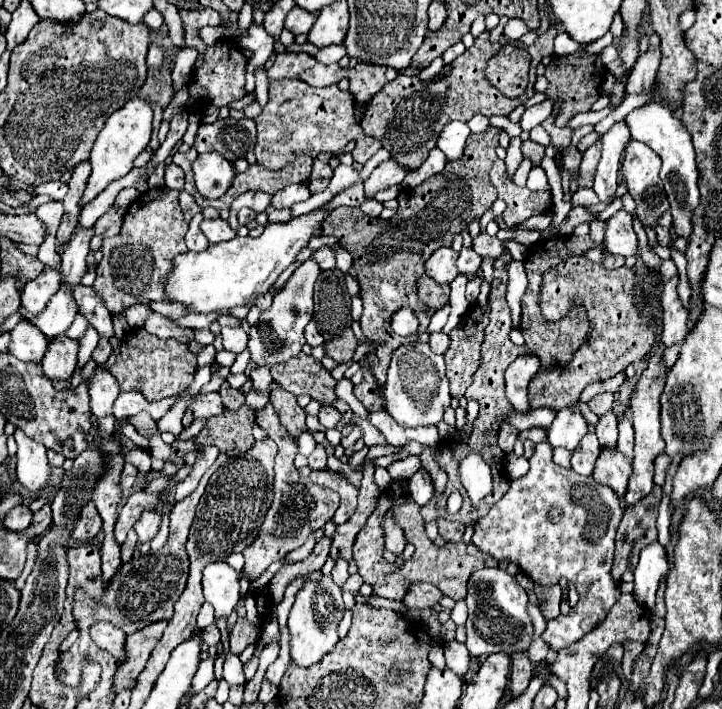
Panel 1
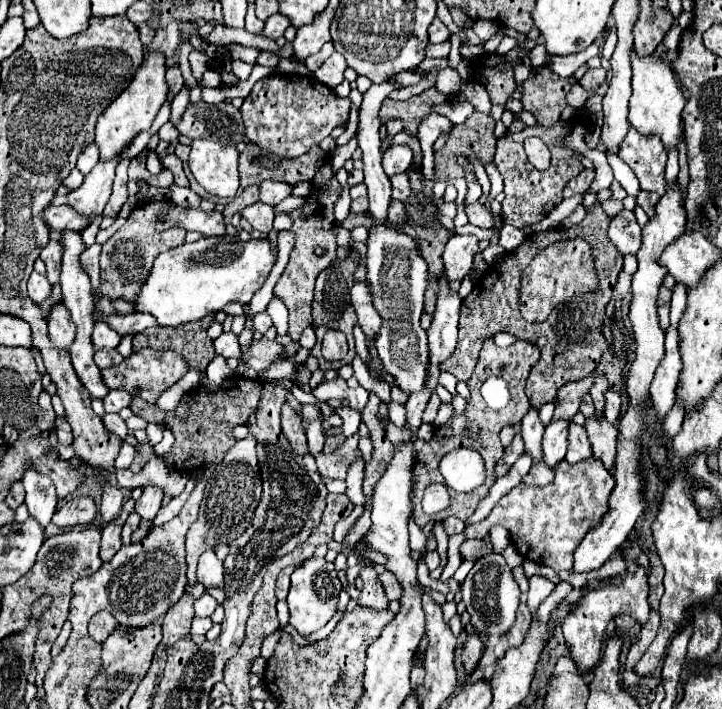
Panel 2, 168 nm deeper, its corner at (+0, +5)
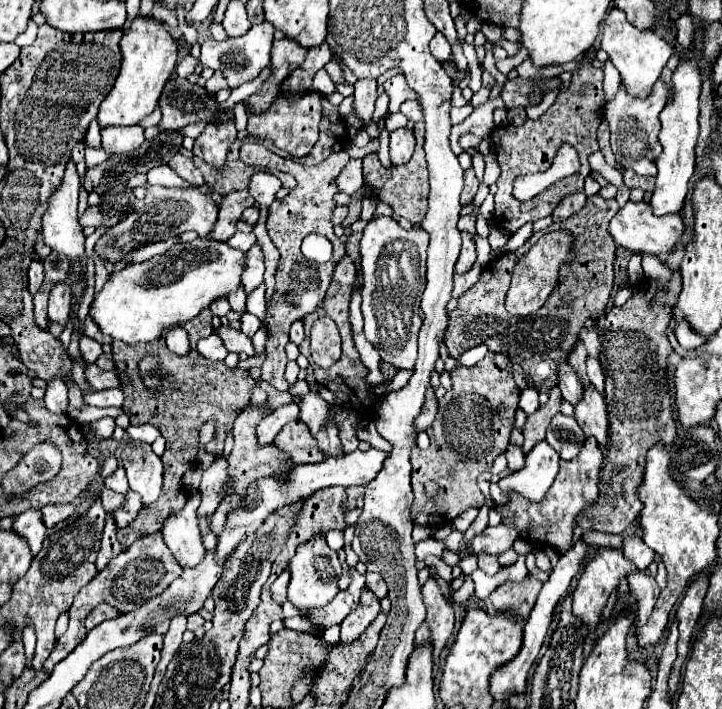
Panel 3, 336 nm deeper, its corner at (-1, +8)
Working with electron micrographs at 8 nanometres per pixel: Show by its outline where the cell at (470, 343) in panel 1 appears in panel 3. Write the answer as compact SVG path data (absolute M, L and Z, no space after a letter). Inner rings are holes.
M590 196L588 204L572 214L568 220L572 220L572 234L574 234L574 258L572 258L572 286L560 286L560 322L548 320L542 316L530 316L530 318L516 318L506 312L504 298L506 290L510 286L510 276L514 264L526 254L530 246L536 244L540 236L544 236L550 230L562 228L560 224L536 232L522 248L516 252L510 252L506 256L496 258L488 264L488 268L482 272L480 280L466 290L458 298L458 306L454 312L448 314L448 326L444 334L444 344L448 346L448 354L452 358L458 358L462 352L482 344L484 340L492 340L492 350L506 354L512 368L514 368L514 382L518 388L536 388L538 392L548 392L552 386L556 386L558 378L558 364L566 362L568 350L572 350L574 342L578 340L578 334L584 326L584 322L600 320L604 316L604 310L610 304L610 290L614 284L614 252L616 242L610 238L608 224L612 216L618 212L618 202L604 200L602 196Z

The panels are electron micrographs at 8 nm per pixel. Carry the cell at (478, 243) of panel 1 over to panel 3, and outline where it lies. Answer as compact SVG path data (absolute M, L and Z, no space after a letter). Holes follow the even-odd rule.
M468 168L464 172L464 190L462 190L462 196L460 196L460 202L464 206L468 206L474 200L476 192L478 192L478 186L480 186L480 182L478 182L478 178L474 174L474 168Z

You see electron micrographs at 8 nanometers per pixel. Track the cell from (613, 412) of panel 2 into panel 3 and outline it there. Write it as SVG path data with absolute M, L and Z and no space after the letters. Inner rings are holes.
M592 354L588 356L588 362L586 362L586 372L588 372L588 378L590 382L594 384L594 388L598 392L602 392L602 366L600 366L600 360L598 360L598 354Z

